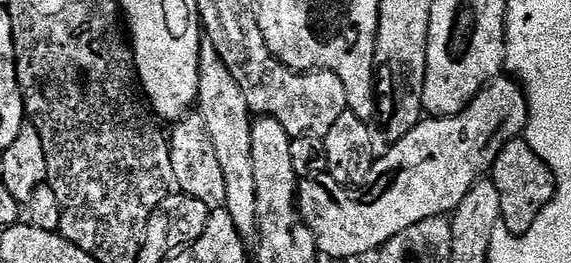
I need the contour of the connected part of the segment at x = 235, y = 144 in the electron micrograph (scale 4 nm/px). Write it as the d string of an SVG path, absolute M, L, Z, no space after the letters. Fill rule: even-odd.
M208 42L200 45L200 94L198 112L204 117L206 130L214 142L222 174L226 174L226 211L234 218L240 235L255 237L258 232L256 211L258 210L258 190L254 190L254 149L250 142L250 132L254 113L249 108L234 74L228 69L225 57Z

